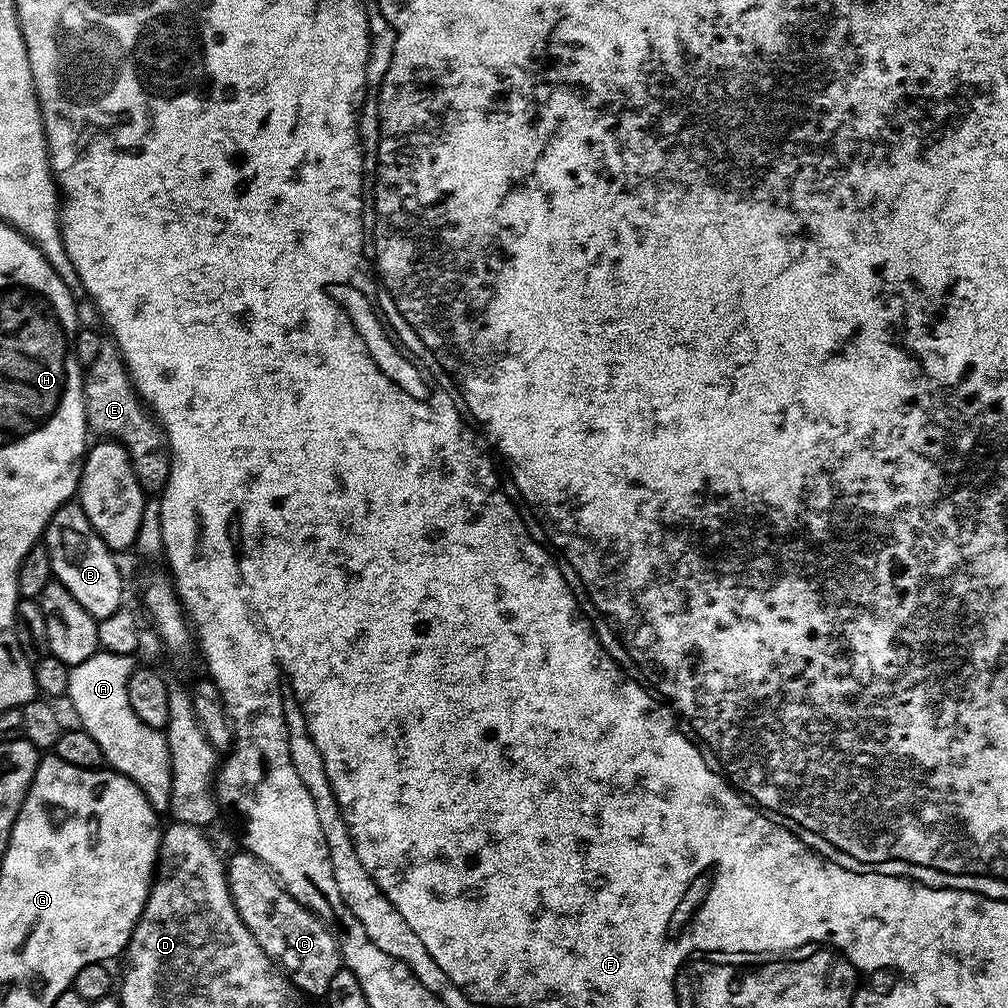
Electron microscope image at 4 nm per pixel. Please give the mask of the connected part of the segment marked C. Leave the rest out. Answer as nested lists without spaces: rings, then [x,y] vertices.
[[[237,850],[232,857],[227,857],[226,871],[228,873],[228,889],[232,895],[234,906],[242,918],[242,922],[250,930],[250,934],[254,934],[254,938],[262,946],[262,950],[267,954],[268,959],[282,969],[283,975],[299,991],[301,988],[302,991],[309,992],[316,998],[323,997],[324,992],[330,986],[330,978],[334,978],[336,971],[342,967],[340,945],[333,929],[331,927],[328,929],[324,925],[327,923],[321,917],[308,909],[306,905],[296,901],[284,889],[284,885],[276,879],[275,874],[261,860],[254,858],[254,854]]]

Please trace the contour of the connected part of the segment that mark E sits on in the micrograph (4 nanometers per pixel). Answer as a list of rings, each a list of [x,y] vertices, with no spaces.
[[[101,343],[94,362],[90,362],[86,366],[84,372],[84,409],[86,410],[89,429],[95,435],[97,432],[97,437],[115,440],[116,443],[124,445],[132,463],[134,474],[144,493],[163,493],[166,482],[170,478],[170,462],[172,461],[172,454],[168,450],[168,439],[164,437],[164,430],[160,426],[160,421],[149,411],[140,395],[136,393],[136,386],[132,382],[128,368],[124,365],[122,354],[114,343]]]

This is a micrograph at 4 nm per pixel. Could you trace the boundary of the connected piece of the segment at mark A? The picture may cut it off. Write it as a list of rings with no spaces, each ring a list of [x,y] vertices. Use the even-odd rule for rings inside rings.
[[[97,650],[90,658],[86,658],[86,662],[71,665],[68,670],[66,700],[67,703],[72,703],[72,708],[76,711],[77,718],[80,719],[77,720],[79,727],[83,728],[86,734],[90,734],[90,738],[94,738],[98,746],[102,746],[102,754],[107,767],[113,772],[120,772],[126,778],[130,778],[130,782],[134,782],[138,790],[142,790],[146,802],[150,802],[152,809],[157,814],[164,814],[167,813],[170,802],[170,750],[163,731],[146,726],[146,722],[142,722],[142,718],[138,718],[138,714],[134,714],[133,708],[130,707],[126,686],[130,674],[138,666],[136,659],[135,655],[123,656]]]

